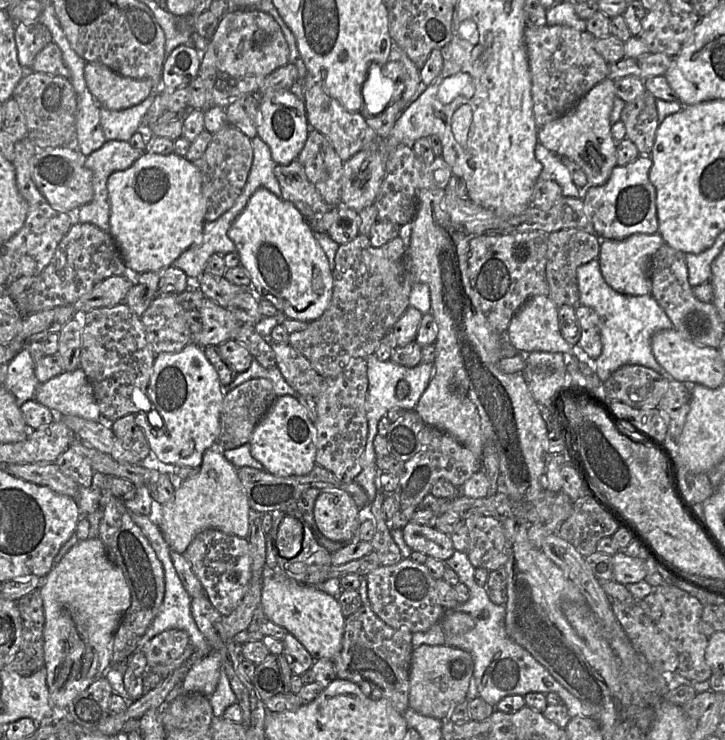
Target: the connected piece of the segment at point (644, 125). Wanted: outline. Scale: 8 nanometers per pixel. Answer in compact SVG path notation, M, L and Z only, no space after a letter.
M646 90L634 101L626 103L620 121L626 129L626 139L632 141L640 155L650 155L659 126L656 98Z

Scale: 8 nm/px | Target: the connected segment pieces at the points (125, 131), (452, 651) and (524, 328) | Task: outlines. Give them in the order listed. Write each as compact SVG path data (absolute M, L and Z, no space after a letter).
M152 90L144 101L124 110L101 107L100 123L106 140L129 141L142 128L145 115L156 96L157 92Z
M444 645L415 647L409 675L409 707L420 715L447 720L452 709L466 699L473 671L473 657L462 649Z
M546 295L529 298L511 319L505 339L520 353L535 351L573 354L573 347L562 337L558 323L558 306Z

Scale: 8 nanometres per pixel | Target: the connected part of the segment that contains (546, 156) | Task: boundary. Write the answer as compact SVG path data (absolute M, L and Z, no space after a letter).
M538 143L535 147L535 157L543 166L537 181L555 181L560 186L563 197L583 197L585 189L580 189L574 184L568 168L559 156Z

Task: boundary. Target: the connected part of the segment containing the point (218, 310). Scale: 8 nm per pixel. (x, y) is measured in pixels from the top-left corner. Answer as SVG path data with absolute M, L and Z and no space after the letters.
M204 298L200 308L202 329L193 335L193 343L205 349L208 346L220 346L234 340L236 329L243 325L226 308Z

